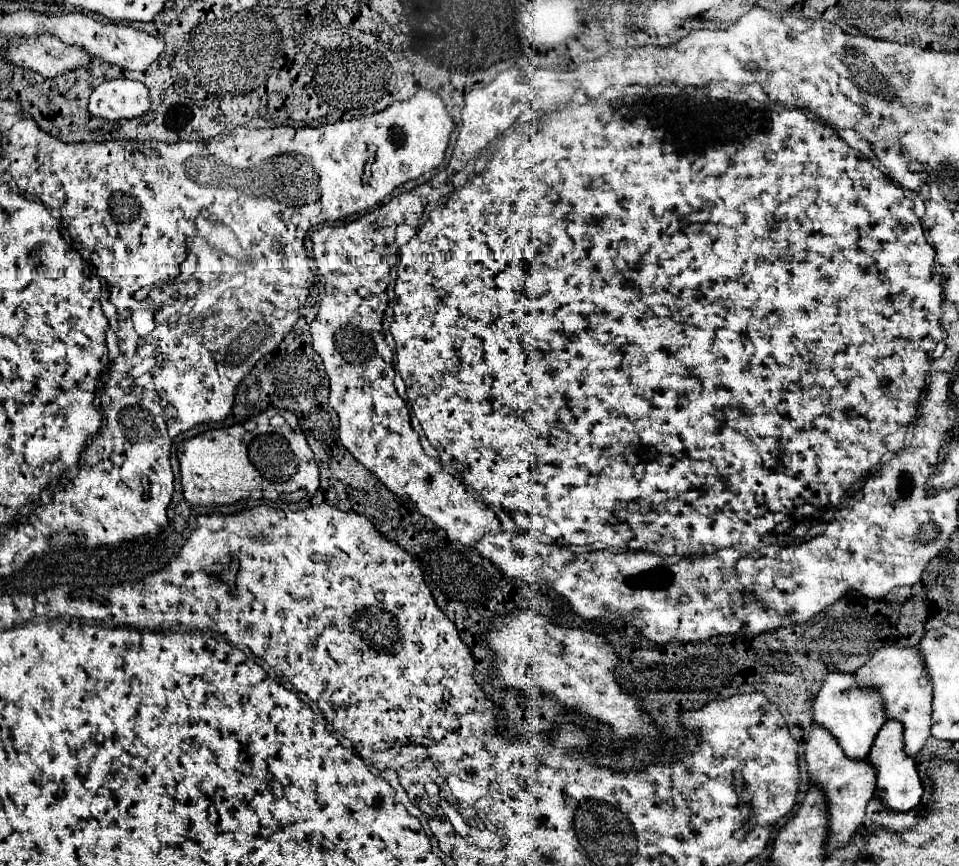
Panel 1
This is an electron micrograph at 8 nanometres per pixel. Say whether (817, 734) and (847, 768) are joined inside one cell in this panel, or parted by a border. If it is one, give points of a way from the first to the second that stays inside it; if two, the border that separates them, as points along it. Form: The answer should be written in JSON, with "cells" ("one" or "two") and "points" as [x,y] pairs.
{"cells":"one","points":[[832,754]]}

